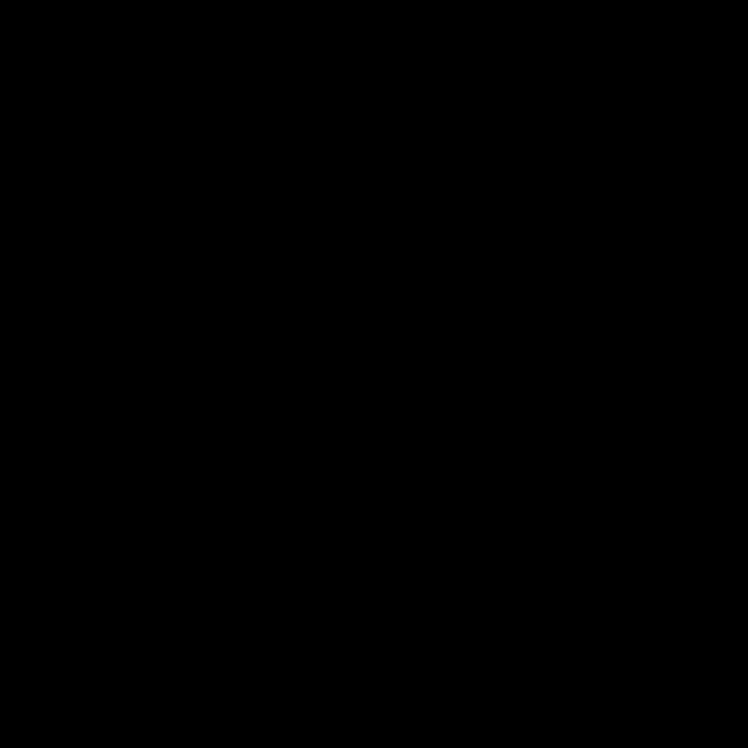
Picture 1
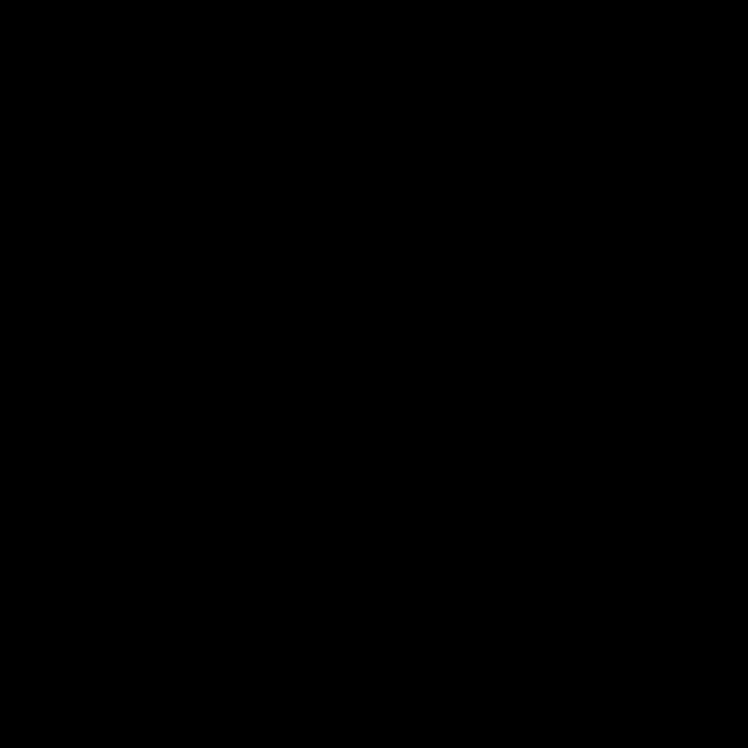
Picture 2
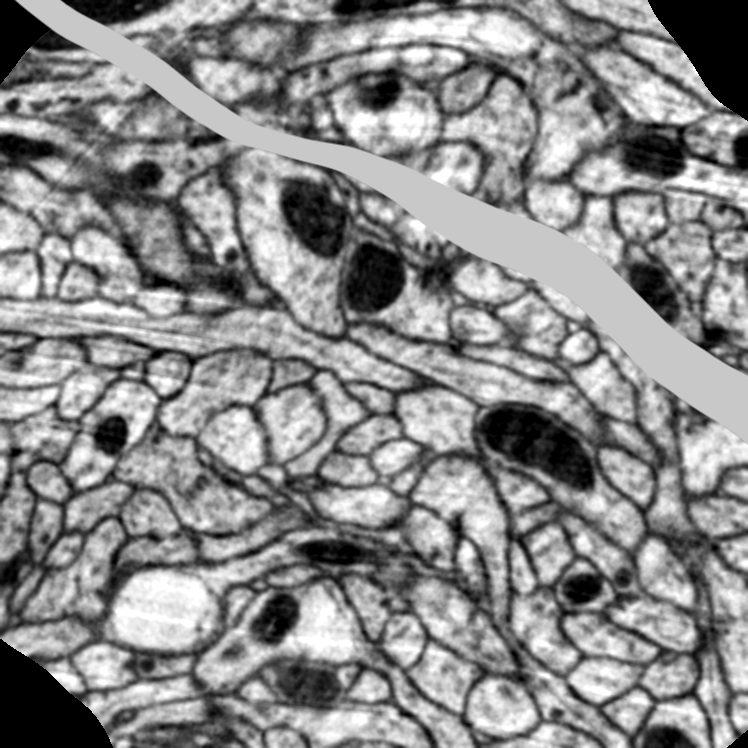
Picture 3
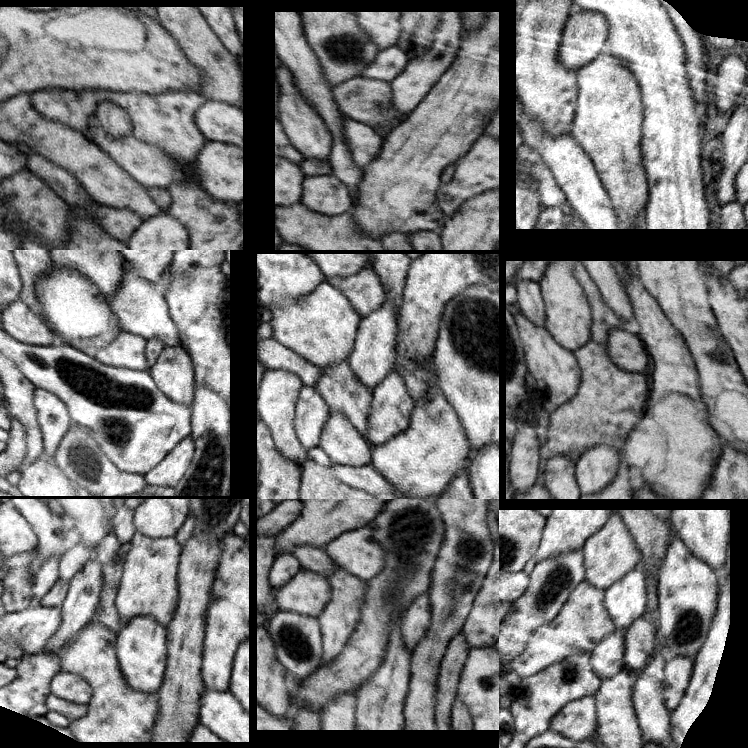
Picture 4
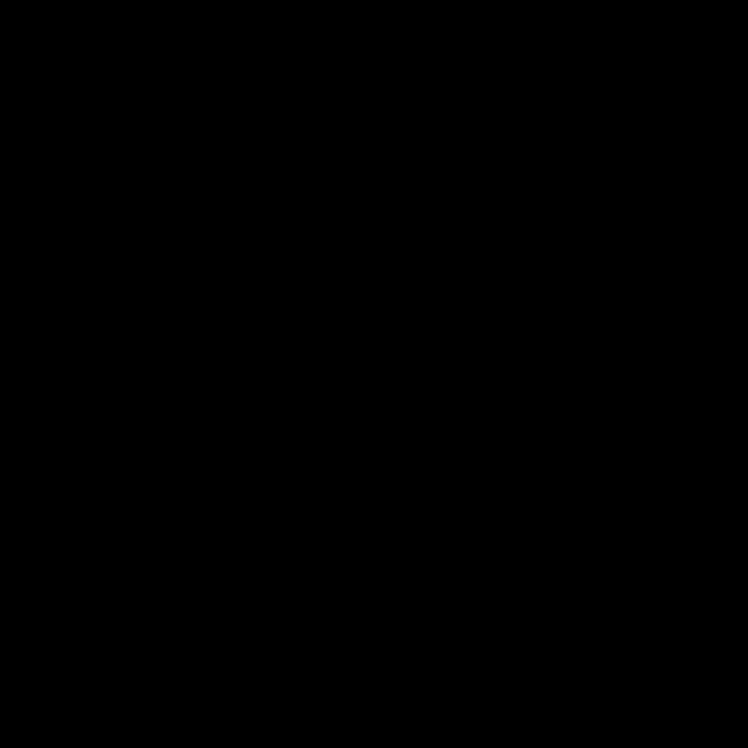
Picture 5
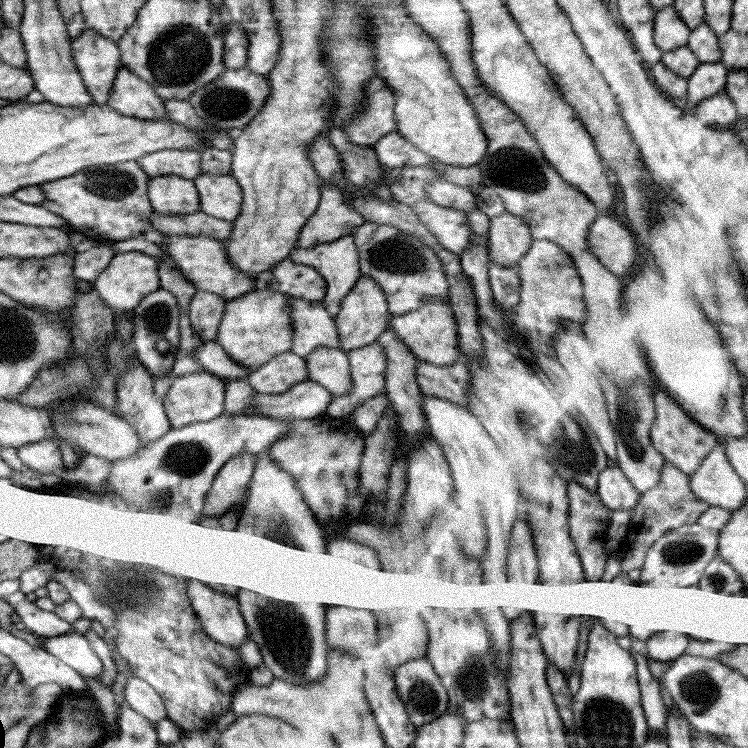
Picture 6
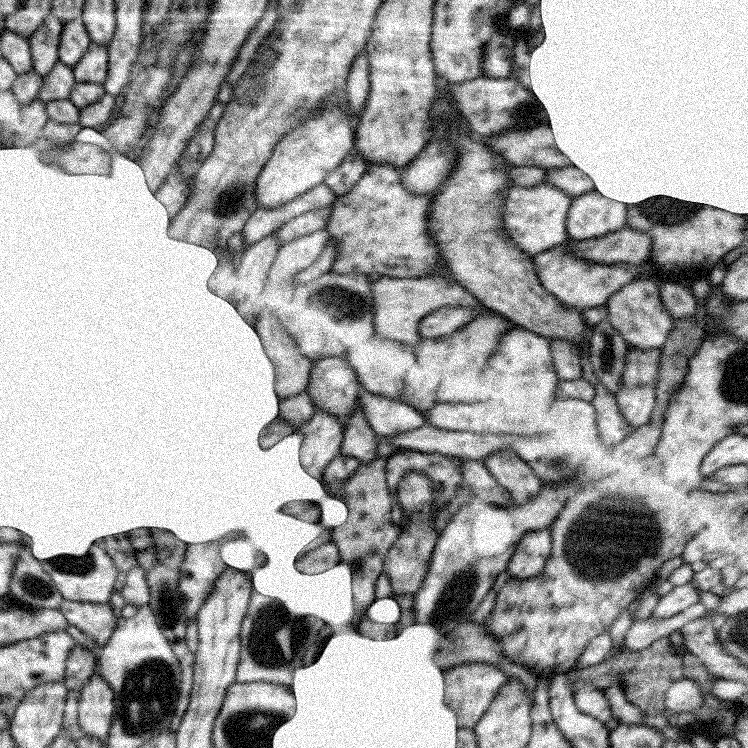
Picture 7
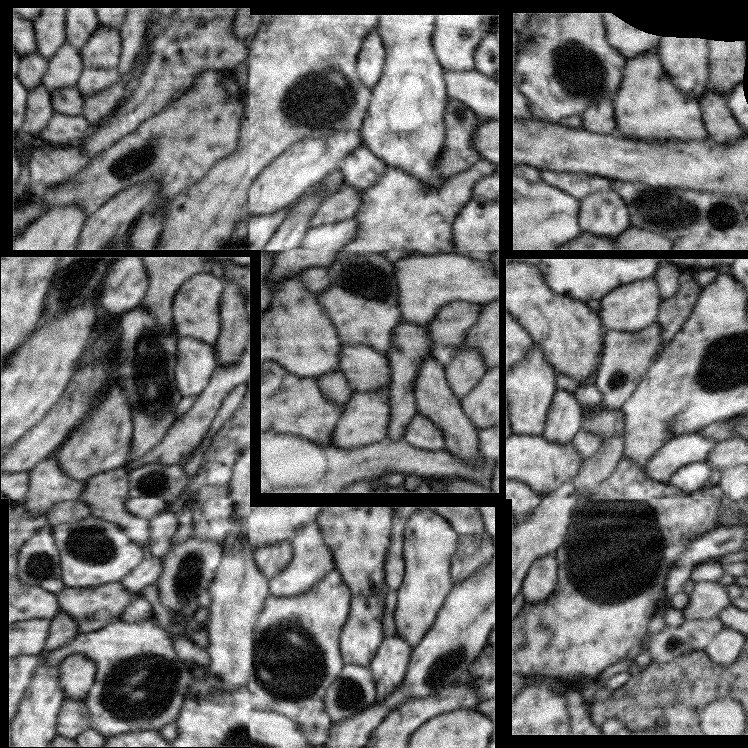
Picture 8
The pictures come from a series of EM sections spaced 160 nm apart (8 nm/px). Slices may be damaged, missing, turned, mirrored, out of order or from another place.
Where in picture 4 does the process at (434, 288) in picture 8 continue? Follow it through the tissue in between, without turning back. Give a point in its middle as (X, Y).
(373, 355)

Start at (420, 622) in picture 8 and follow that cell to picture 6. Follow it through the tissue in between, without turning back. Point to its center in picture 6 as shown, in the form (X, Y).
(355, 632)

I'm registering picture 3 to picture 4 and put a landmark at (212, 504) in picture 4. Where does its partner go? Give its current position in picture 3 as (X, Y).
(413, 593)

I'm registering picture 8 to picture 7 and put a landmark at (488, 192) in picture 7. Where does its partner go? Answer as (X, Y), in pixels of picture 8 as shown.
(494, 191)

